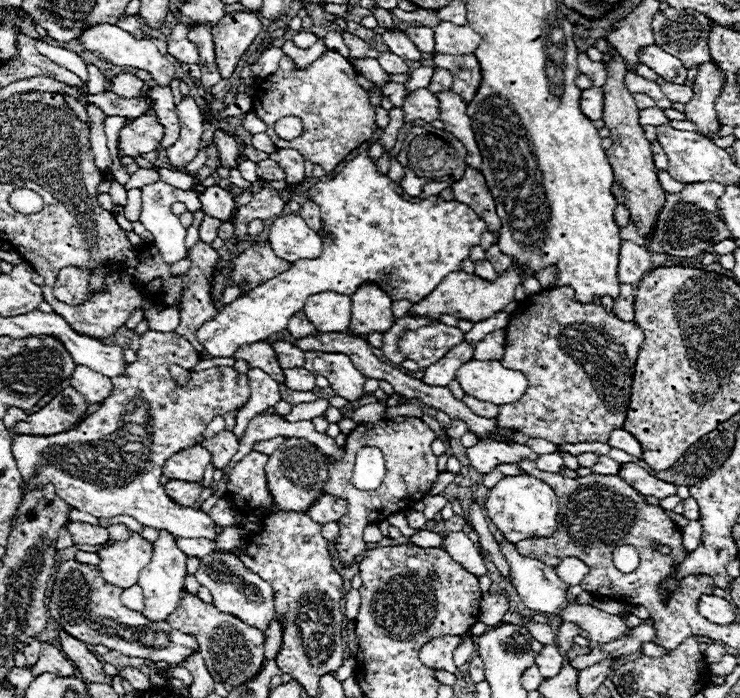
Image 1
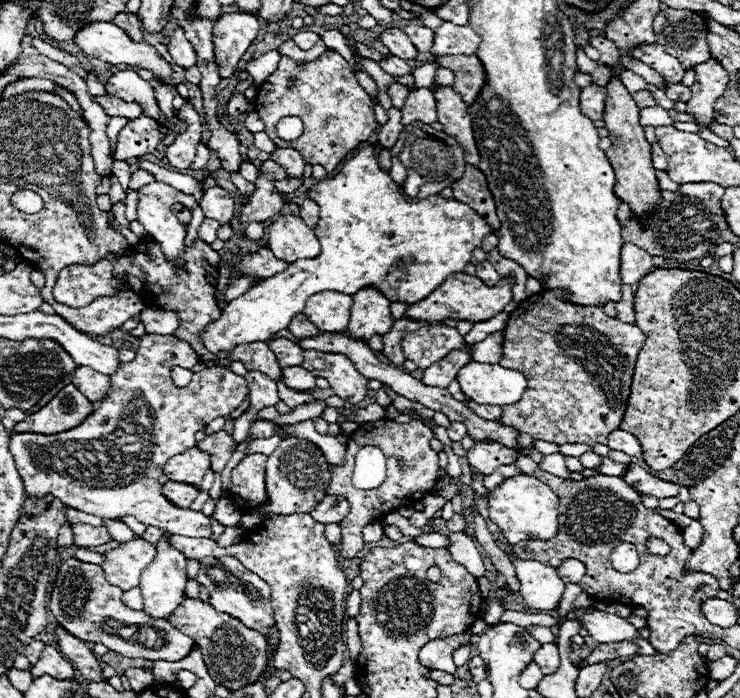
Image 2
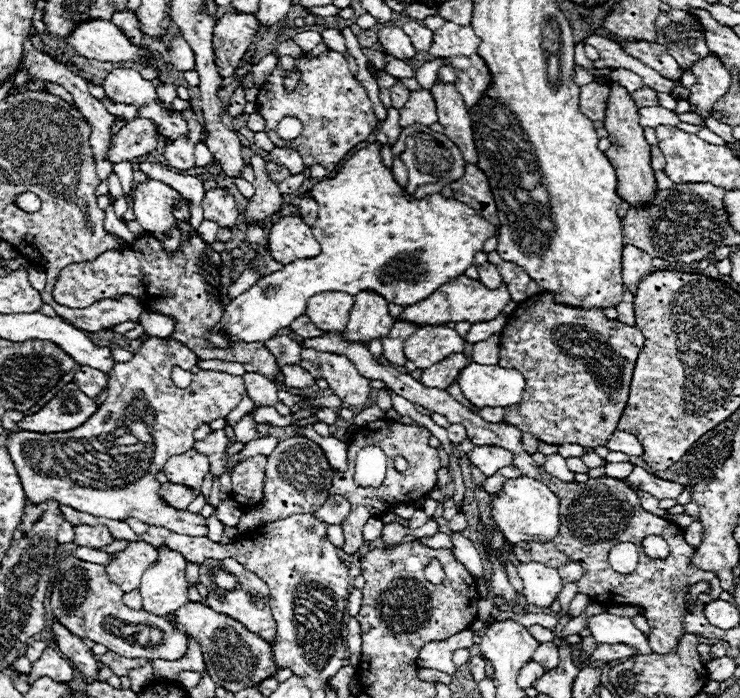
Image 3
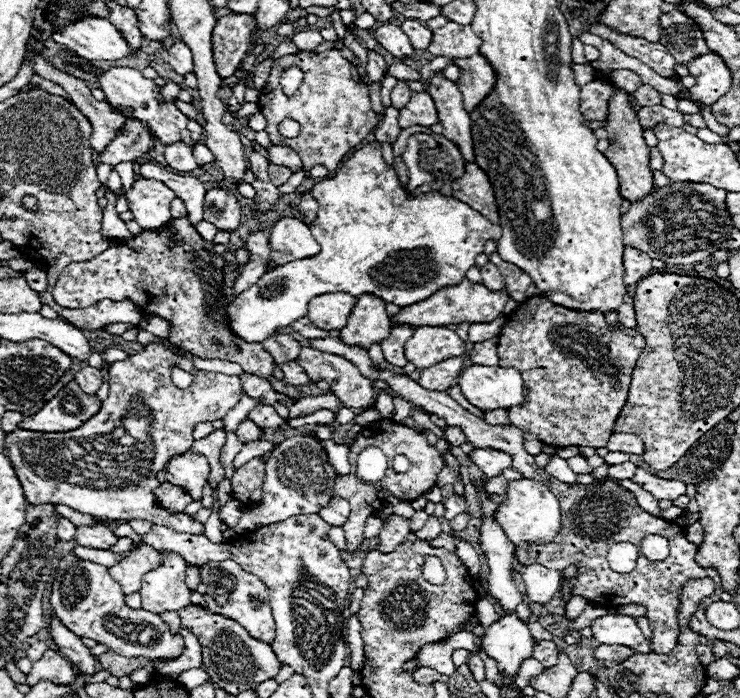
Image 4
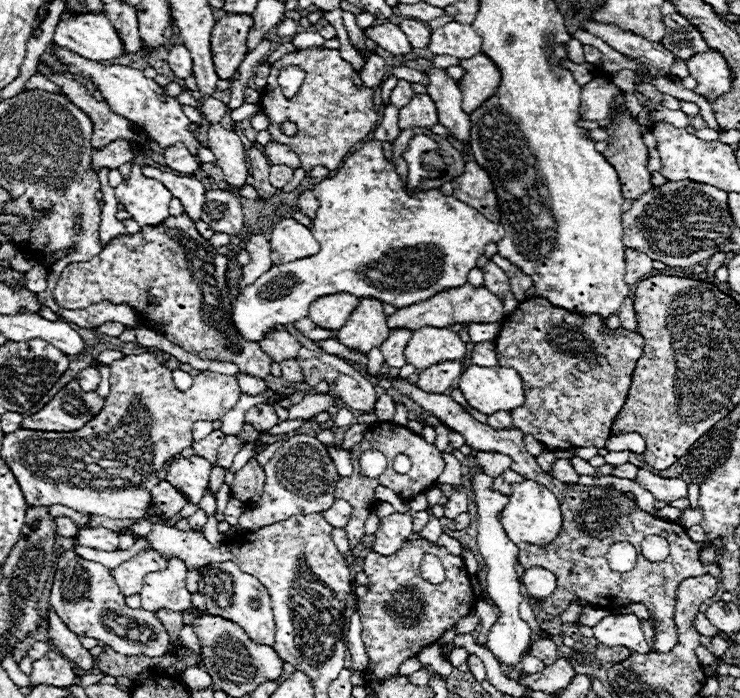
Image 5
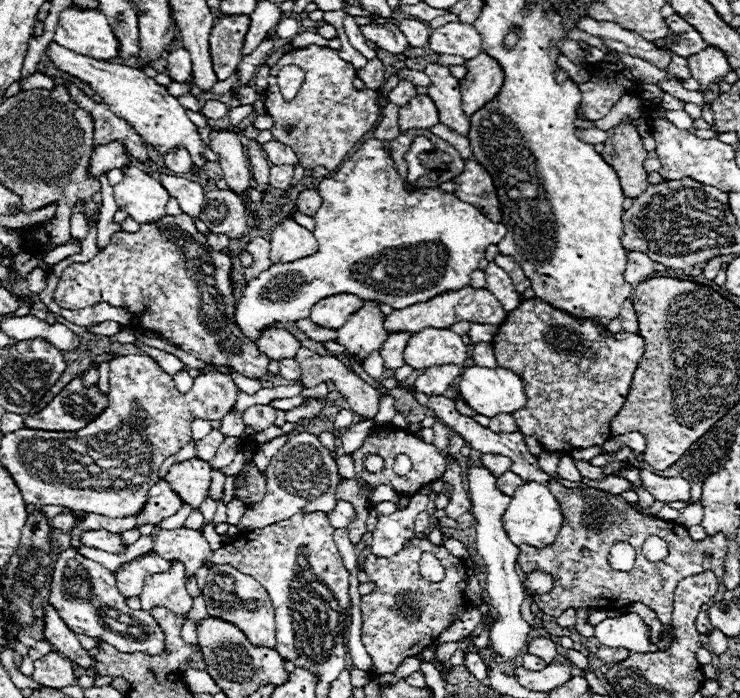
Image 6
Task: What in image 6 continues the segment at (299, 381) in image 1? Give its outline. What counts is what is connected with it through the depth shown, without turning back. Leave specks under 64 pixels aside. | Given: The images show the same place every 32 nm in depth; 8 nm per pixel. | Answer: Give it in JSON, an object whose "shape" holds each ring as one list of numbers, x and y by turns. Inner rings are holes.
{"shape":[[294,358,280,360,278,364,280,364,280,376,282,376,282,378,294,380,294,382,300,380,300,368,298,368,298,362,294,362]]}

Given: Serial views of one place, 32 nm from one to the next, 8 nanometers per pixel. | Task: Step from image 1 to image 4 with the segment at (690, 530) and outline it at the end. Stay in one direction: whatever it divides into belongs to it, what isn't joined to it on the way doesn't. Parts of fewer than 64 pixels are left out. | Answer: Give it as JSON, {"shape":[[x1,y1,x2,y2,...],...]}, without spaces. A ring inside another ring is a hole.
{"shape":[[696,522,696,524,686,526,686,538,688,538,692,544,700,546,700,544,702,544,702,540,704,540,704,530,702,530,702,526,700,526,698,522]]}

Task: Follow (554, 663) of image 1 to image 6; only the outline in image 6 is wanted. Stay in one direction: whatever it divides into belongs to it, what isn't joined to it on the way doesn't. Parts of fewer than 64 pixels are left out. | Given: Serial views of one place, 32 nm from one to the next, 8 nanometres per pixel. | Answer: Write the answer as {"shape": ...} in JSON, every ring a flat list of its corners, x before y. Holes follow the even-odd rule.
{"shape":[[536,636,528,642,528,652,542,658,546,664,552,664,554,658,556,658,556,644,550,638]]}

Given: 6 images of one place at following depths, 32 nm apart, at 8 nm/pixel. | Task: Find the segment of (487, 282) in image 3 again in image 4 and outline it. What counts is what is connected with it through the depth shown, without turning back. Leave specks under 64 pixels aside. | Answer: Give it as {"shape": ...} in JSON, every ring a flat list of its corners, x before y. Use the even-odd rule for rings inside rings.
{"shape":[[486,262,480,268,480,274,482,274,482,284,486,288,490,288,490,290,502,290,502,288,506,288,504,286,504,276,500,274,500,270,492,262]]}

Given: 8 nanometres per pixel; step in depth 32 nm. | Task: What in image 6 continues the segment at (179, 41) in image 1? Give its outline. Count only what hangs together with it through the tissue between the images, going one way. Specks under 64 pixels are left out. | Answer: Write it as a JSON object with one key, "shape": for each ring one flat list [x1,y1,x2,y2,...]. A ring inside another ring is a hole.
{"shape":[[182,46,172,48,166,60,168,60,168,72,172,80,184,82,192,76,192,60,190,60,190,54]]}

